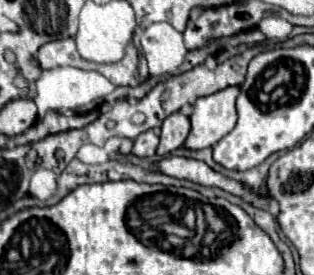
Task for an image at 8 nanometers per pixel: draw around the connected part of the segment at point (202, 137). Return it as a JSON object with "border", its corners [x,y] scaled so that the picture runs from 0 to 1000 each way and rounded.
{"border":[[[732,313],[720,327],[624,364],[605,415],[611,465],[586,531],[605,545],[688,531],[752,458],[752,349],[758,313]]]}

